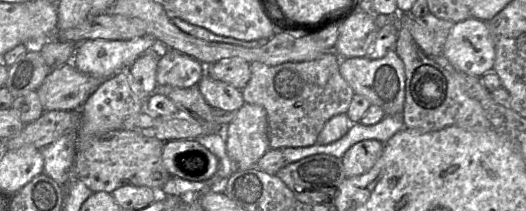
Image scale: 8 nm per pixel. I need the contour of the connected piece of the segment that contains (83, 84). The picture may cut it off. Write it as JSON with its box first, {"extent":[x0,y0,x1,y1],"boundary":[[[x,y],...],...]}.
{"extent":[36,63,104,111],"boundary":[[[68,63],[51,71],[36,91],[45,111],[81,111],[83,104],[104,80],[84,74],[77,70],[72,63]]]}

